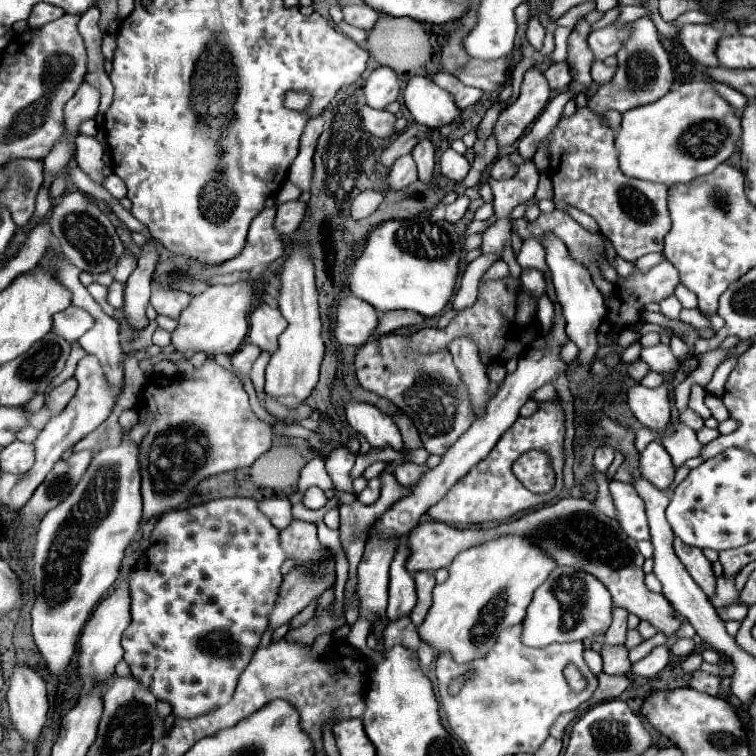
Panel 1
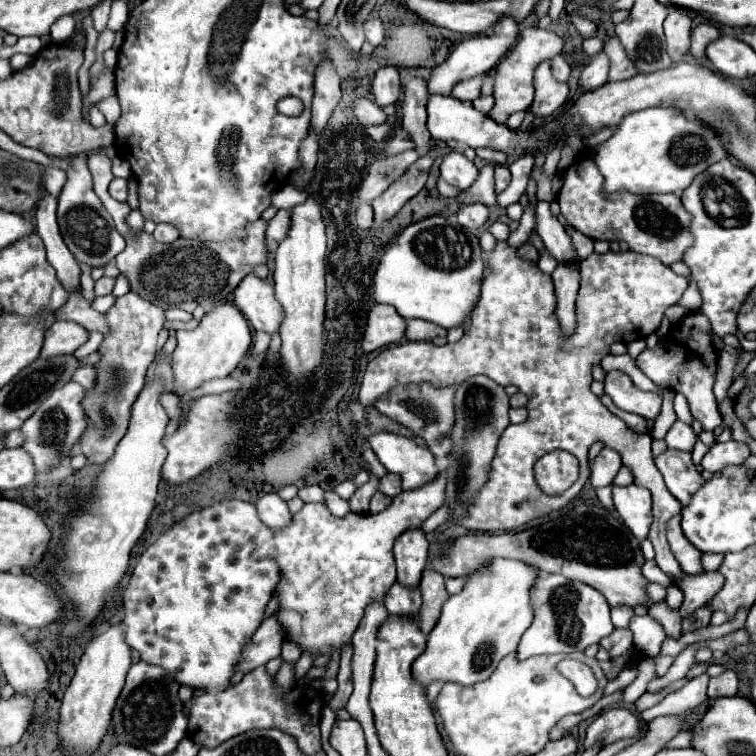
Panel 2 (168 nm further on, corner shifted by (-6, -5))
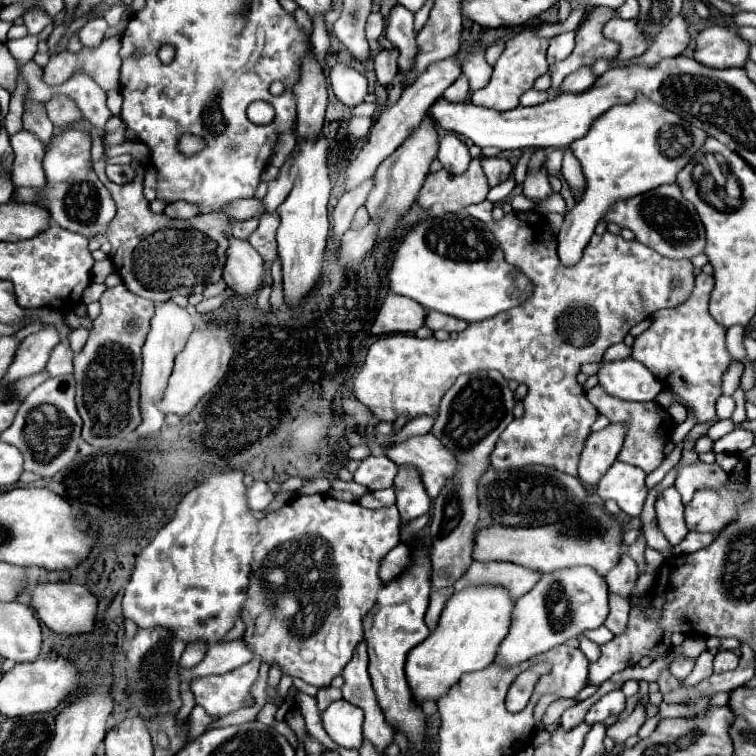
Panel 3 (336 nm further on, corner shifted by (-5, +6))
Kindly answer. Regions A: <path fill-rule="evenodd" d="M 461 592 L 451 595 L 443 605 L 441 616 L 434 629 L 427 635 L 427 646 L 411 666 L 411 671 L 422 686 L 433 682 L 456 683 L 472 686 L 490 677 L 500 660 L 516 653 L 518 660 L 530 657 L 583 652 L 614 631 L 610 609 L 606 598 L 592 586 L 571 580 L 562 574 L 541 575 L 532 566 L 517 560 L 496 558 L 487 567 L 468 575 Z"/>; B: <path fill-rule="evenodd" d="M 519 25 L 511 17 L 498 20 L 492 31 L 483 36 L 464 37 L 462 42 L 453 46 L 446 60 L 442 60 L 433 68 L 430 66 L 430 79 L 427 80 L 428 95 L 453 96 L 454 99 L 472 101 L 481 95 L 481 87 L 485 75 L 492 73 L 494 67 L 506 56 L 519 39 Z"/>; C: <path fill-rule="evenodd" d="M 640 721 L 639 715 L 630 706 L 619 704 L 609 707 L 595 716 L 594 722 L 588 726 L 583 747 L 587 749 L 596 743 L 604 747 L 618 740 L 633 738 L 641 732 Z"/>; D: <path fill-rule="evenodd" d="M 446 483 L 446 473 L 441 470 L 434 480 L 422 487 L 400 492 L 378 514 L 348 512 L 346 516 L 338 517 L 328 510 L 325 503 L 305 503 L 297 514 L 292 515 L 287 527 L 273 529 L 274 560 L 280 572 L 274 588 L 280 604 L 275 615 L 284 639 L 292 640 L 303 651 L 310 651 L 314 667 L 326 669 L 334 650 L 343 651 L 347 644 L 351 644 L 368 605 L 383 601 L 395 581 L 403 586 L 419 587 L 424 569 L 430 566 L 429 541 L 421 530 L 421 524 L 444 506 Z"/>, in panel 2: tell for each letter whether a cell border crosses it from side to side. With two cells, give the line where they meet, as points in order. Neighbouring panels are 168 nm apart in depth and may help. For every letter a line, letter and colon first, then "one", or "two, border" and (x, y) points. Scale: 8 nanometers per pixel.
A: two, border (540, 574), (533, 581), (529, 590), (532, 619), (517, 643), (516, 652)
B: two, border (484, 75), (480, 74), (462, 79), (453, 86), (451, 94)
C: one
D: two, border (420, 528), (411, 527), (406, 529), (393, 543), (392, 554), (397, 580)

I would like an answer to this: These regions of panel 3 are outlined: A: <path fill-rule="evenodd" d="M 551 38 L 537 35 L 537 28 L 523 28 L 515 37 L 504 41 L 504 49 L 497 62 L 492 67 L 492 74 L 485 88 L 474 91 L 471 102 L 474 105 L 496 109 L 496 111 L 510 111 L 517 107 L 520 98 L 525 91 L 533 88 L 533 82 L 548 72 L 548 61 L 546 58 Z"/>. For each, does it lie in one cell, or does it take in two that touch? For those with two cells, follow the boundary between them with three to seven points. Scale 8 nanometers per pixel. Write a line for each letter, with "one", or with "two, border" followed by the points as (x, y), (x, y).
A: one

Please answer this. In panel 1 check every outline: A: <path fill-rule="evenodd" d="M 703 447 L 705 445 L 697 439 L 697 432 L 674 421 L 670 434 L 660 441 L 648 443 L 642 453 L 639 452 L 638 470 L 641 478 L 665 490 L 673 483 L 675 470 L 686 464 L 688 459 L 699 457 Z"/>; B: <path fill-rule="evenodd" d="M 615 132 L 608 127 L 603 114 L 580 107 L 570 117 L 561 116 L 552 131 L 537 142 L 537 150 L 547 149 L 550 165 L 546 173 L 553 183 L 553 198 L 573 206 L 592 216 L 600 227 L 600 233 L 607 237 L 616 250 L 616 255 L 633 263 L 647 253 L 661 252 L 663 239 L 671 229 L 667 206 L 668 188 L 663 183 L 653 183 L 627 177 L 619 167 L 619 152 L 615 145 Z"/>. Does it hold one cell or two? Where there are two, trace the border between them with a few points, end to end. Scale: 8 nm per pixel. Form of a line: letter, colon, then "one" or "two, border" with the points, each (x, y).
A: two, border (660, 440), (669, 455), (675, 469)
B: one

